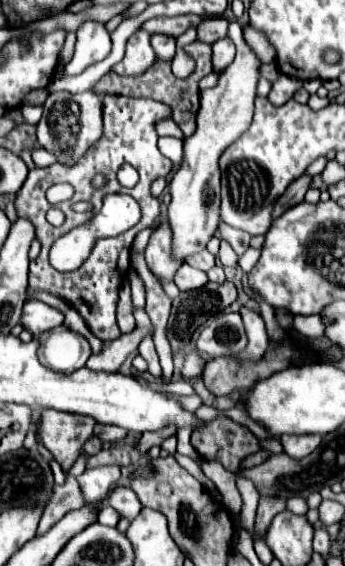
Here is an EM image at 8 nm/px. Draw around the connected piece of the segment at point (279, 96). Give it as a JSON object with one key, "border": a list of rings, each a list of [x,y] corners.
{"border":[[[280,75],[278,81],[272,85],[272,91],[268,95],[270,103],[274,105],[284,105],[288,99],[292,99],[292,95],[302,87],[300,79],[292,79],[288,75]]]}

